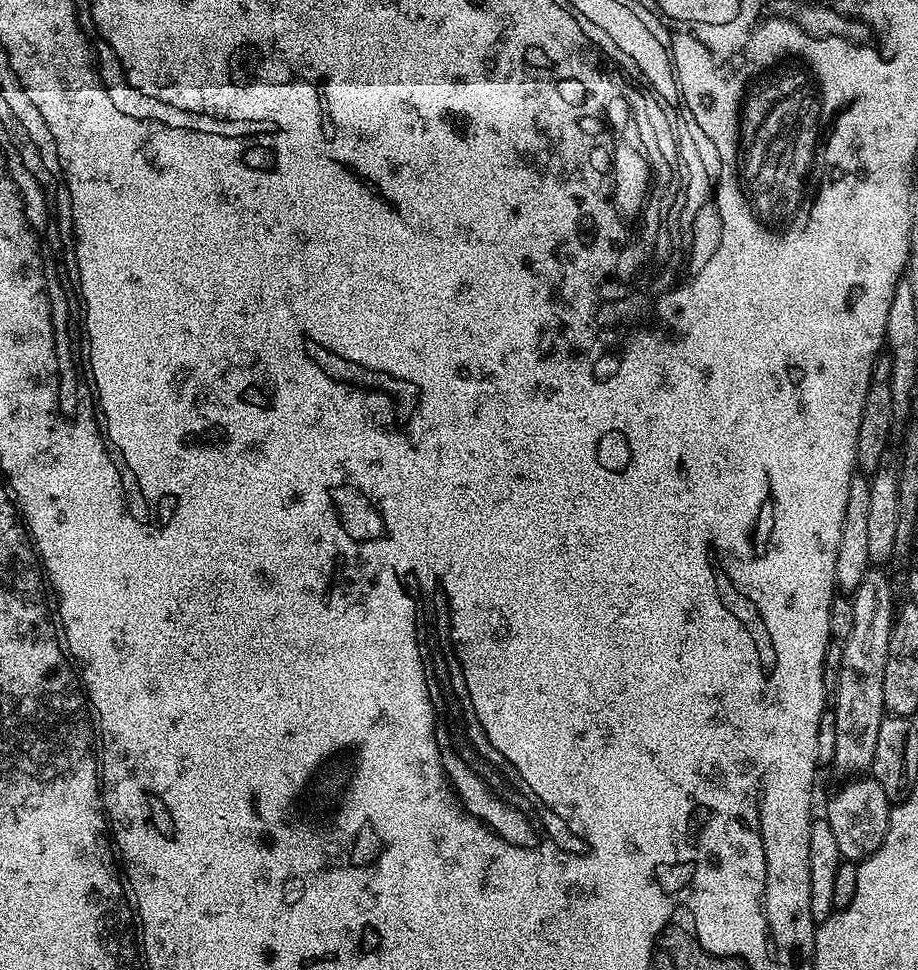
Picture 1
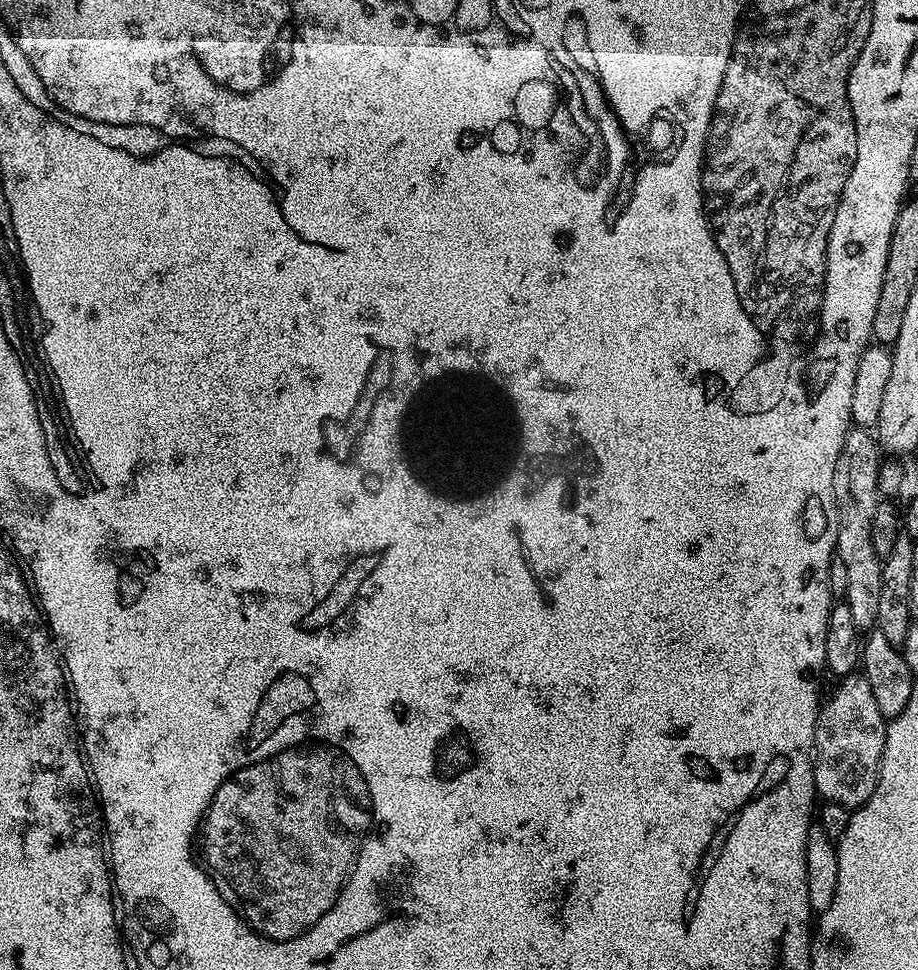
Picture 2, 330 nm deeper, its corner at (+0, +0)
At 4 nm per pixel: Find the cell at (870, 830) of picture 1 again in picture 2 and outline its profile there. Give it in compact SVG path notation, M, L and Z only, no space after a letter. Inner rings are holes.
M862 674L843 677L837 684L840 685L833 690L832 697L829 700L827 697L816 713L812 777L821 801L855 810L868 801L870 794L874 794L874 786L878 786L886 717L878 710L870 682Z

